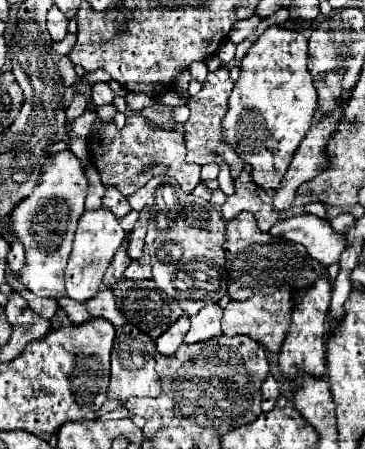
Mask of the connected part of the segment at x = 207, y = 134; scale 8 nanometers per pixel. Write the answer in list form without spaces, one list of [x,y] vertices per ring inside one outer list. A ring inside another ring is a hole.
[[[223,63],[219,71],[215,73],[209,73],[205,83],[203,83],[203,89],[189,97],[189,103],[187,107],[191,109],[191,115],[189,119],[183,123],[183,133],[185,133],[185,143],[187,143],[187,163],[197,163],[197,165],[207,165],[213,161],[213,153],[221,155],[227,165],[231,167],[231,175],[237,177],[243,169],[243,161],[237,157],[237,153],[233,153],[231,147],[227,147],[223,143],[223,135],[221,135],[221,119],[225,117],[227,113],[227,99],[229,99],[229,93],[233,89],[233,81],[229,77],[229,71],[227,71],[227,65]]]

